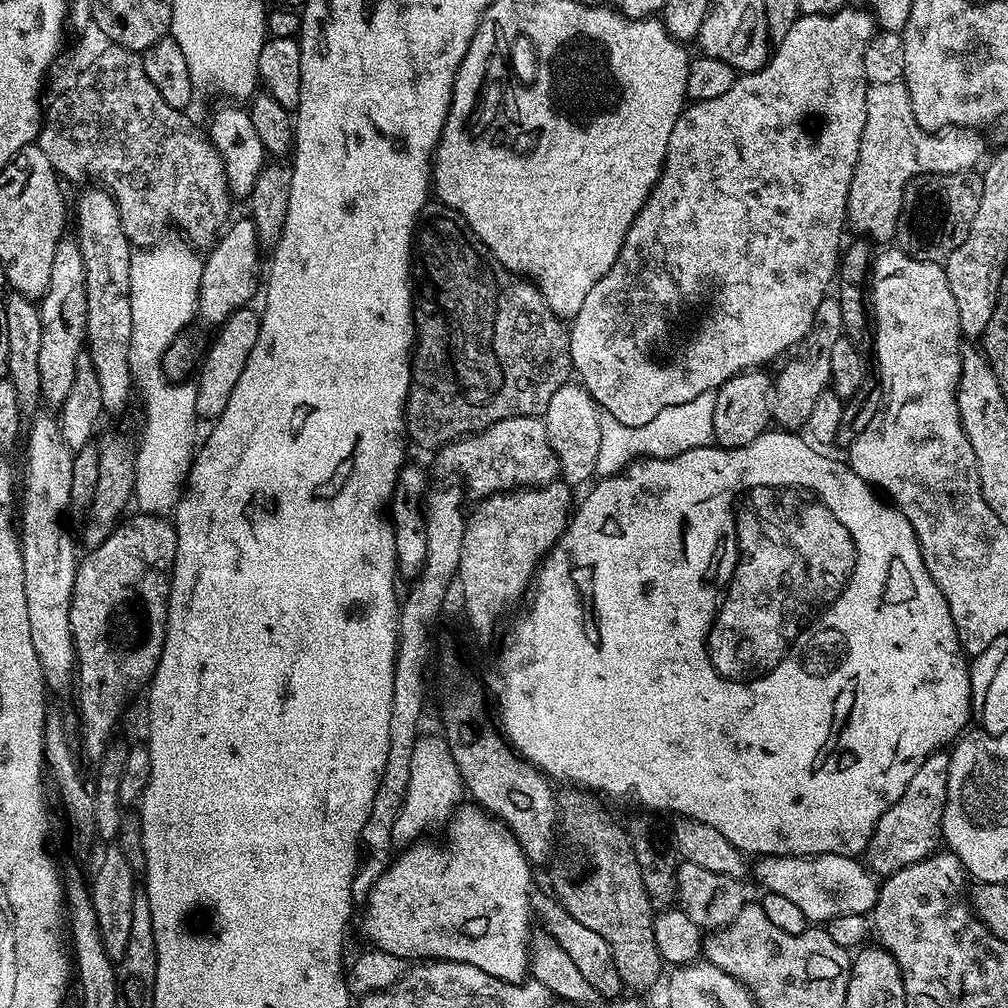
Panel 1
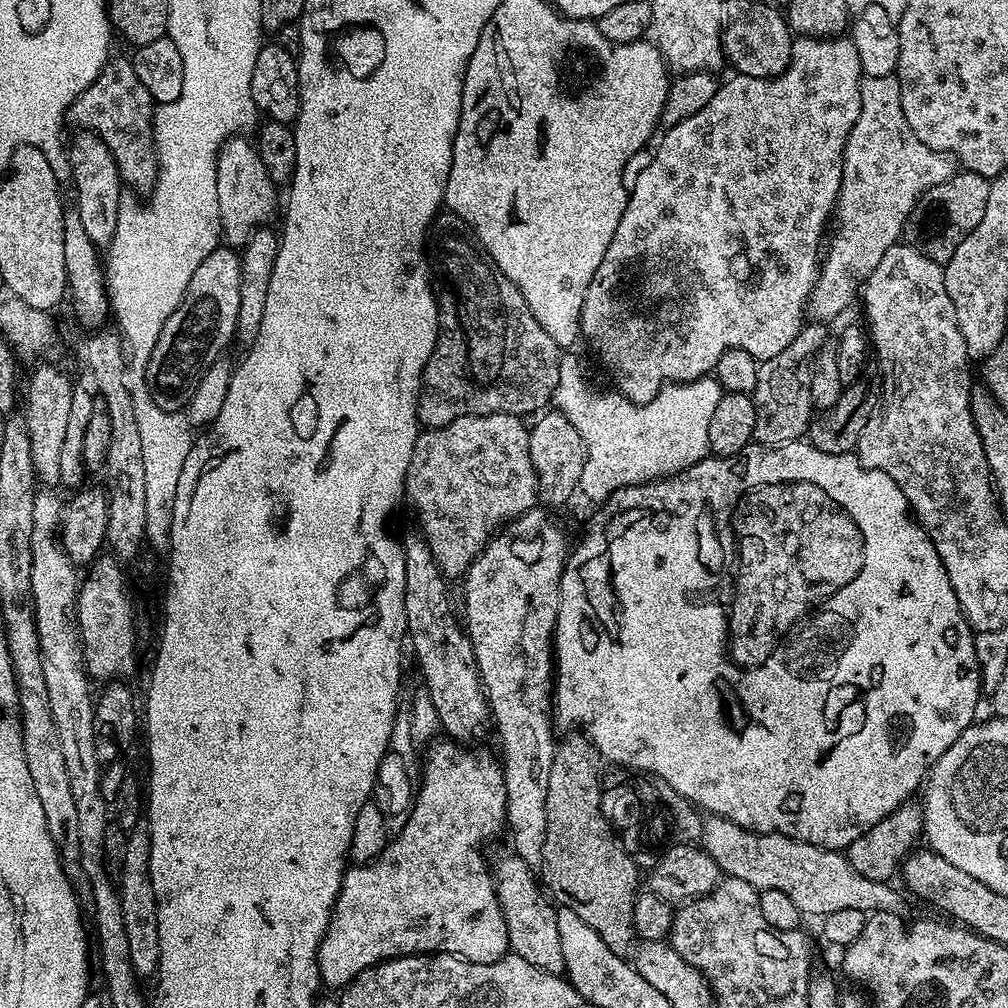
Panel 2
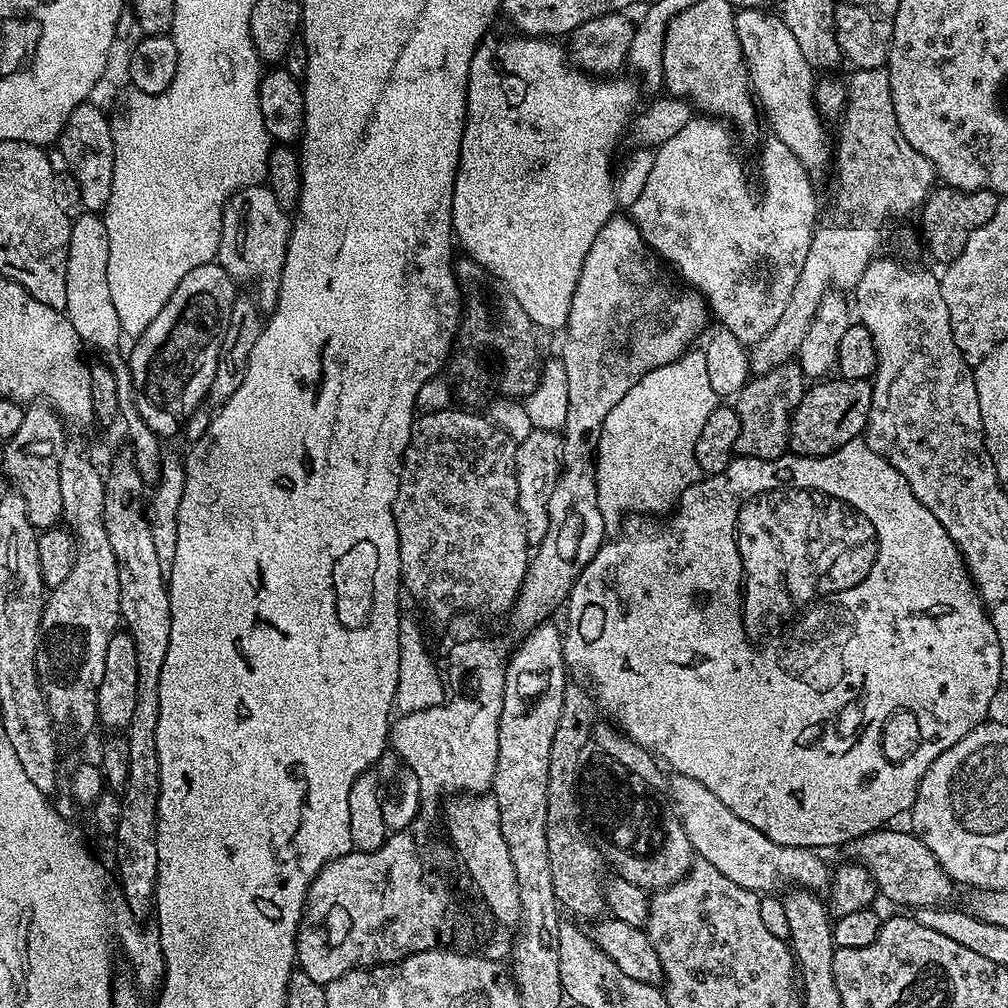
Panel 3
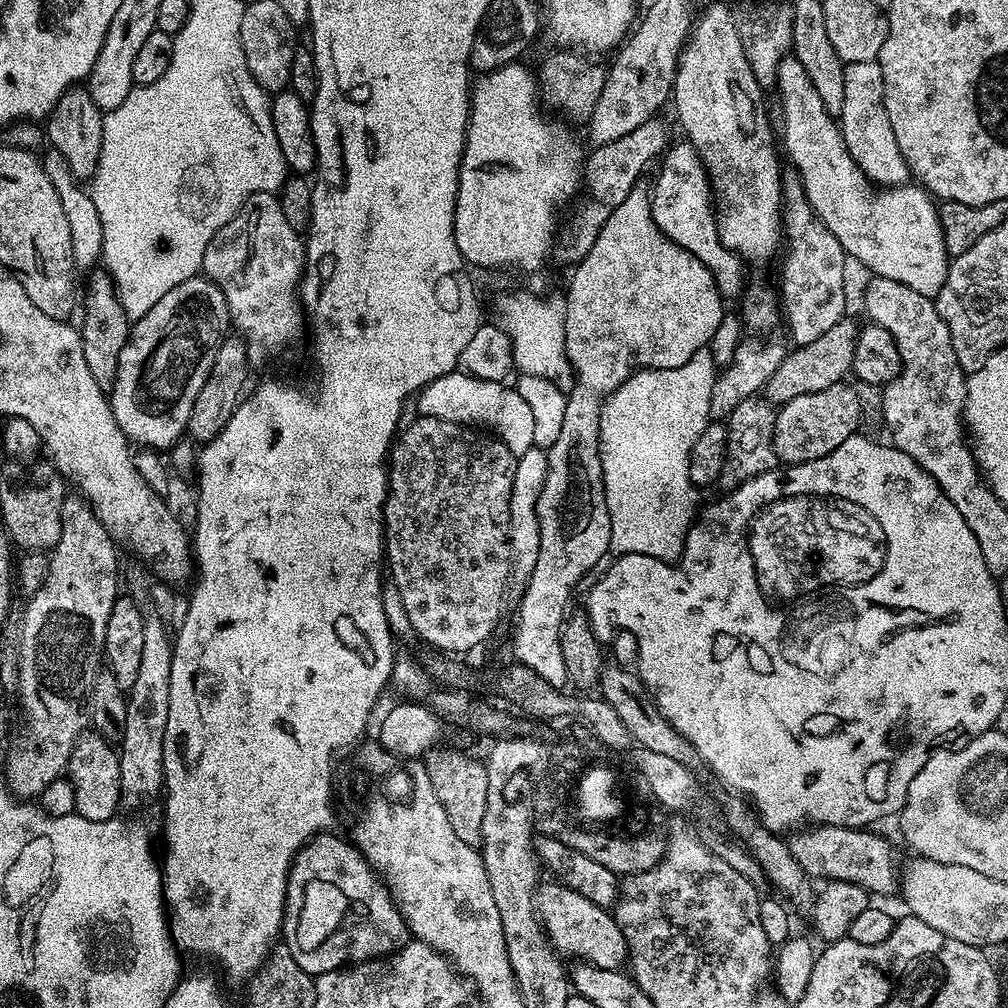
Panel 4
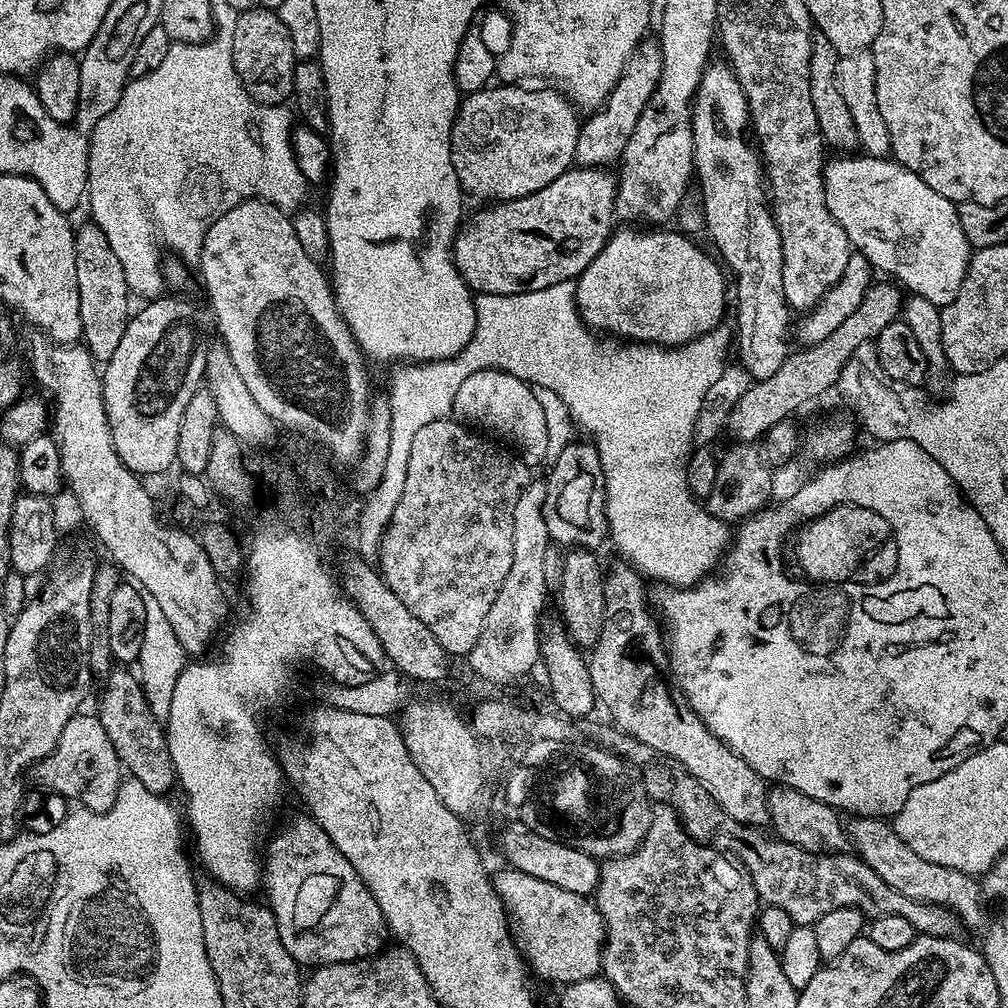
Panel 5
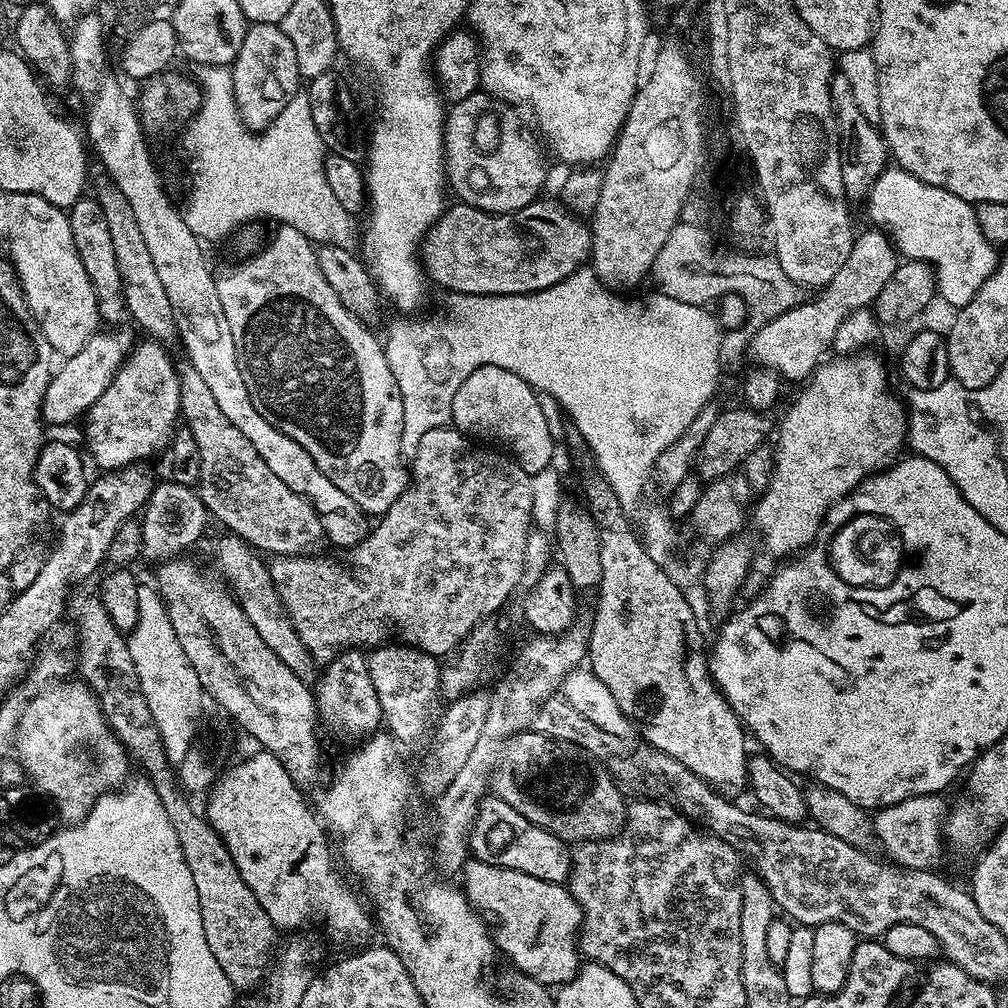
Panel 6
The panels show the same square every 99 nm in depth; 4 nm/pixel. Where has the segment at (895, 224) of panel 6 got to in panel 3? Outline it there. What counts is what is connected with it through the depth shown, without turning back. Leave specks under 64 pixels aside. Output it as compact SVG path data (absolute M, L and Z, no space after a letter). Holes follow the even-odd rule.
M741 7L736 14L736 30L748 81L752 84L755 99L762 105L763 113L765 110L768 114L771 133L790 148L790 154L802 162L809 174L819 178L827 168L829 171L833 163L834 144L831 139L828 141L825 121L816 108L817 77L802 50L798 50L798 42L794 34L790 34L790 26L786 26L779 15L771 16L760 8Z

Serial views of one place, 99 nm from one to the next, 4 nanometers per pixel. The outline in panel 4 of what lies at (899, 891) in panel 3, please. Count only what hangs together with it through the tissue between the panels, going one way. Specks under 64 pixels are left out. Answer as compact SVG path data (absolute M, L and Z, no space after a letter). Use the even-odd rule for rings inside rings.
M817 824L809 829L809 832L793 831L786 840L790 854L798 858L802 870L806 870L808 876L820 882L845 880L862 886L873 897L897 895L900 872L898 864L896 868L896 852L886 837L879 836L876 830L843 828L829 824Z

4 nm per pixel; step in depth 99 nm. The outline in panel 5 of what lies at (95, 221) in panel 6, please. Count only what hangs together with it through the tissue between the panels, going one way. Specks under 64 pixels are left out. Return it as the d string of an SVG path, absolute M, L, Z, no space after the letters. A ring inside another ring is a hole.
M93 221L85 222L86 224L75 229L75 269L82 317L82 338L93 359L104 364L122 342L122 336L132 317L132 295L128 290L122 262L115 256L114 250L111 250L106 234L103 234L101 228Z

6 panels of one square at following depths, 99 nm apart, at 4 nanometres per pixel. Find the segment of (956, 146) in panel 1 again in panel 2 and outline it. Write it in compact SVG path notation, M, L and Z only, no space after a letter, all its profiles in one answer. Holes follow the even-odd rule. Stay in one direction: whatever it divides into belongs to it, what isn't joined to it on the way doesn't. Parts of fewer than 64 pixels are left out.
M895 75L883 76L882 78L874 78L873 76L864 76L860 82L860 93L862 94L862 110L858 114L858 122L854 122L854 130L850 130L850 138L846 138L846 150L842 158L842 186L838 190L838 198L836 199L836 211L834 213L834 232L836 228L836 237L829 239L826 244L826 251L822 256L820 273L816 279L816 285L812 291L812 299L810 301L810 312L813 317L819 318L821 321L829 322L835 318L839 312L844 312L852 304L852 299L857 299L858 293L861 291L862 285L868 279L868 275L878 266L878 262L882 262L882 254L886 254L886 250L890 250L890 246L901 243L904 235L904 224L908 220L910 210L914 210L914 206L918 202L918 198L922 198L922 194L926 190L930 190L930 186L934 186L938 182L946 182L954 175L954 160L946 152L935 152L930 146L926 146L926 142L918 139L918 134L914 134L914 130L910 130L910 122L906 122L906 114L902 114L902 90L900 83L896 81Z

